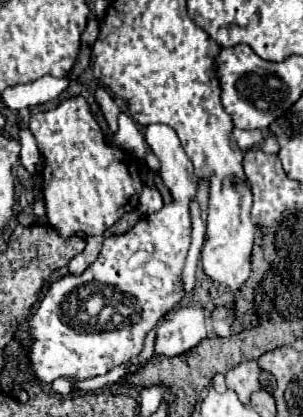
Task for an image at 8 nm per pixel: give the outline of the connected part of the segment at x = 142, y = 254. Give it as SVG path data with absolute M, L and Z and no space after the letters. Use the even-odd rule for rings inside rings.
M148 125L144 137L154 155L160 159L160 177L174 201L164 205L158 213L144 215L140 223L134 225L128 233L110 235L108 239L104 239L98 261L94 261L82 275L66 275L60 281L52 283L50 291L44 295L36 313L30 319L30 329L34 337L30 363L36 379L44 383L52 383L58 377L90 379L106 375L116 365L128 363L132 357L140 355L140 351L144 349L144 337L158 323L158 319L174 305L178 305L184 297L180 275L186 251L190 247L190 201L196 197L198 177L194 175L192 161L184 153L180 139L172 127ZM86 283L116 287L118 293L132 297L136 313L134 317L130 317L130 325L114 327L110 331L96 331L88 329L88 325L78 323L74 317L74 313L78 311L78 303L70 303L70 293Z

